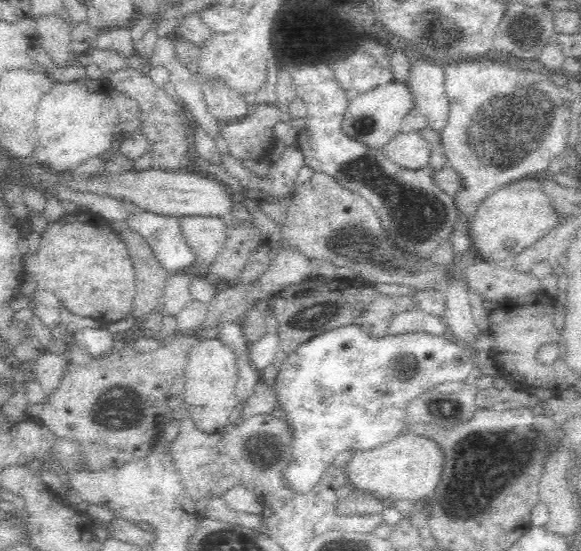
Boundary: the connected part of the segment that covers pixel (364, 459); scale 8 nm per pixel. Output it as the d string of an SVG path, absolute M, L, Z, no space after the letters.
M416 434L395 436L390 442L370 448L358 450L347 455L345 469L349 474L349 486L358 486L369 490L372 496L380 494L386 498L402 498L402 500L420 500L430 498L442 478L445 452L434 442Z

